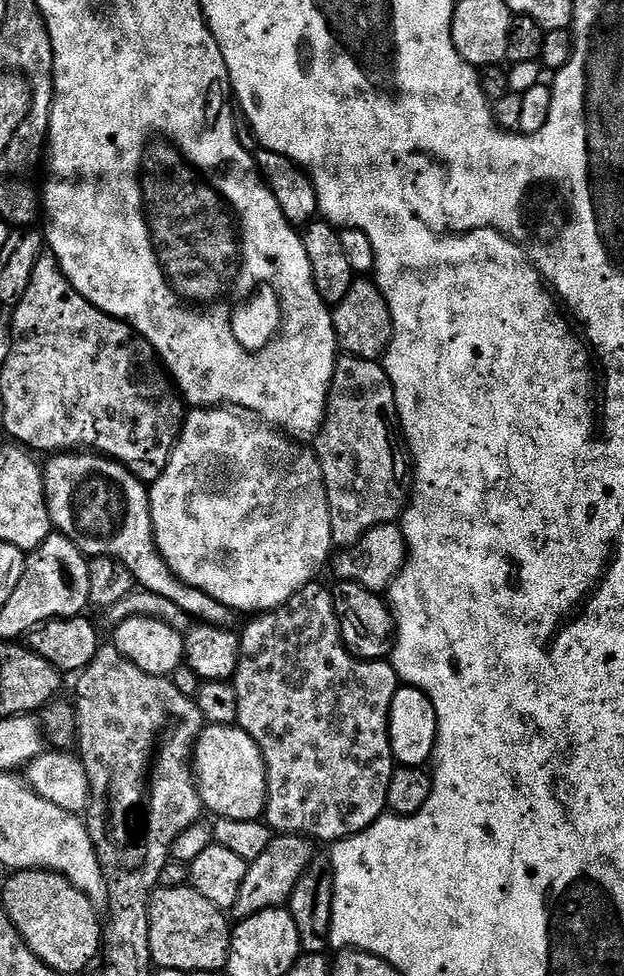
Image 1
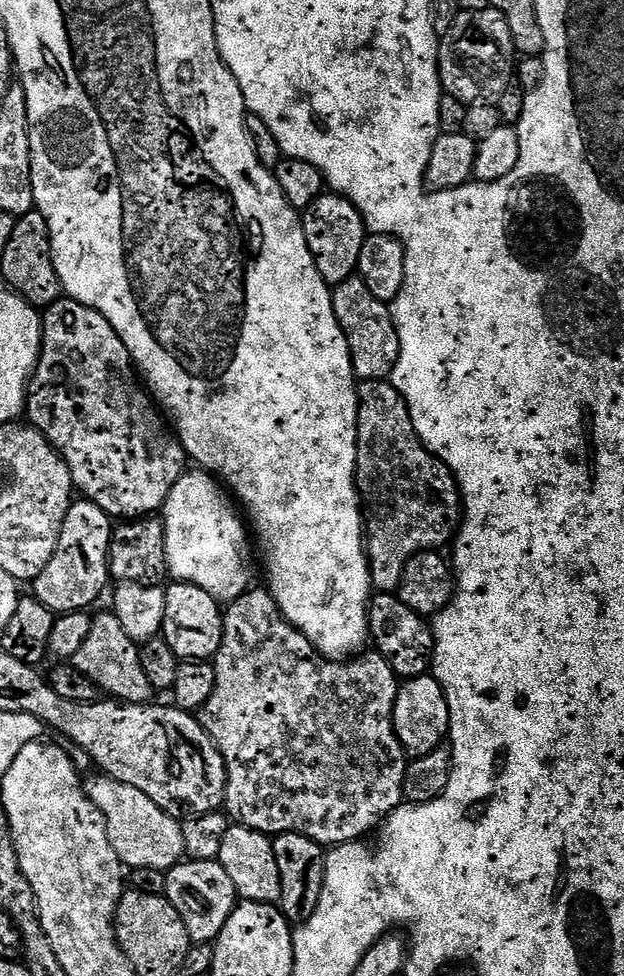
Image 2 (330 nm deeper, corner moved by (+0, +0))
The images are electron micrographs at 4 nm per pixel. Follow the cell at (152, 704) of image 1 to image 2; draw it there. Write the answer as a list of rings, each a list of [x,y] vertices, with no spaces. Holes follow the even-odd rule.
[[[111,611],[98,615],[92,621],[92,629],[82,650],[72,657],[71,667],[77,668],[86,678],[90,678],[101,693],[109,692],[111,699],[125,704],[146,704],[153,699],[154,689],[146,670],[142,670],[142,658],[137,641],[122,630],[122,622]]]

